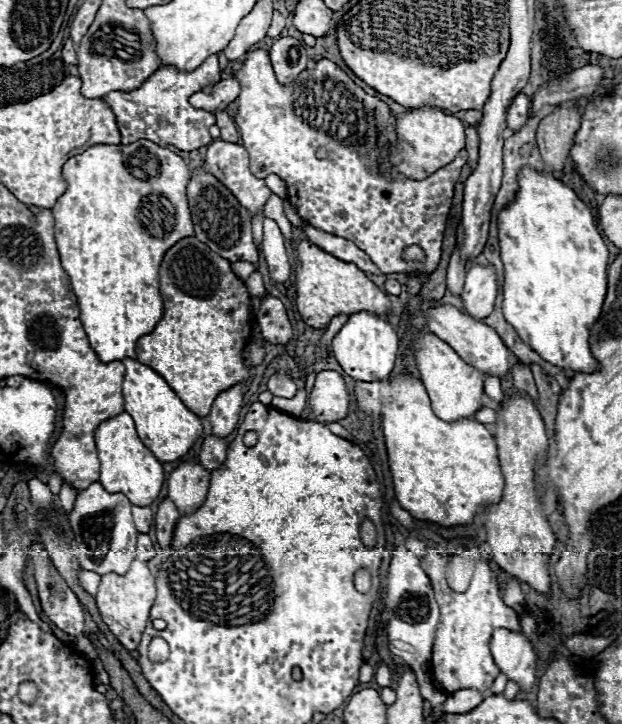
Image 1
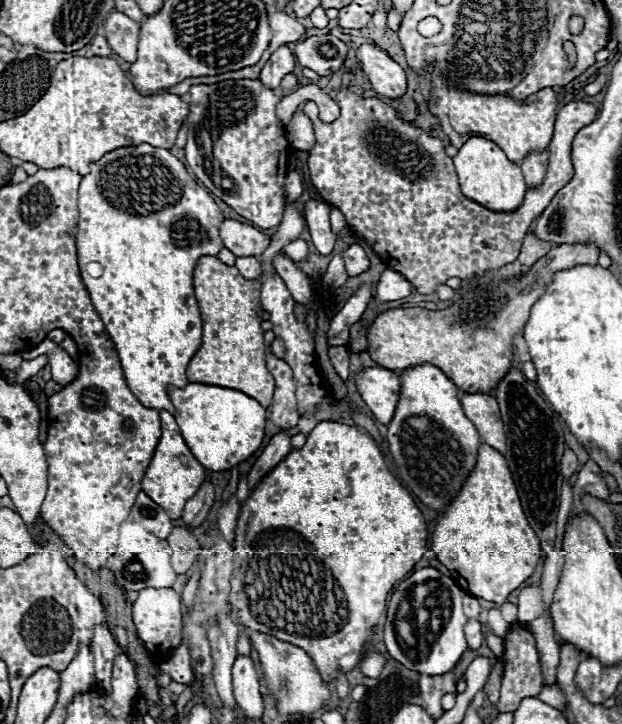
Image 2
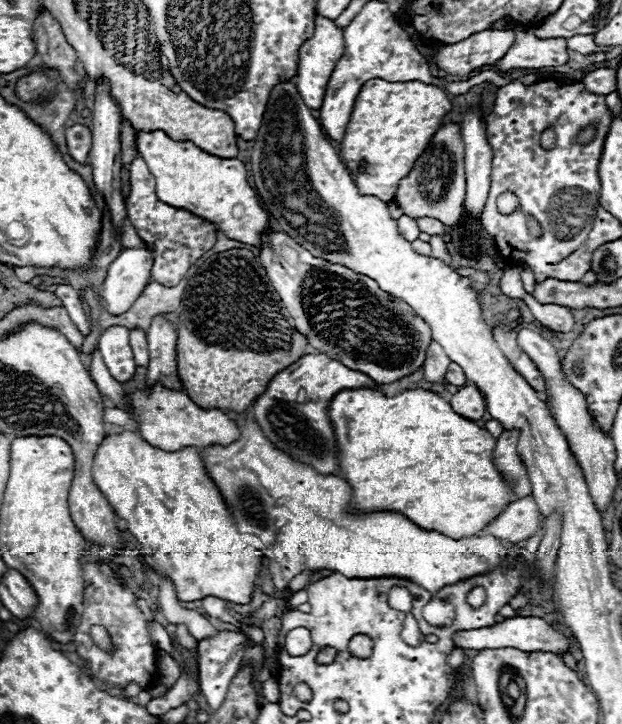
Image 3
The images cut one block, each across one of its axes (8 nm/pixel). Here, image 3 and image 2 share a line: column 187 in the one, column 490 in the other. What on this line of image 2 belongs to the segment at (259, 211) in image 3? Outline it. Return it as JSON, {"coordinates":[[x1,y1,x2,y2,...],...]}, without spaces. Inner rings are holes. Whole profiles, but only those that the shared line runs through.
{"coordinates":[[474,136,454,156,454,168,460,178,460,190,466,198,482,204,494,212,510,212,518,208,528,190,518,164,506,158,506,154,490,140]]}

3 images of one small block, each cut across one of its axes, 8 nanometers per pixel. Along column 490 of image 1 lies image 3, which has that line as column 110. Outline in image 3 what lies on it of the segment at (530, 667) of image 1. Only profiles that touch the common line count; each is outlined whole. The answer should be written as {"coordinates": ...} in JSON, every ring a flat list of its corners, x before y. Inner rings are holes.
{"coordinates":[[94,626,94,634,92,634,92,640,94,640,94,644,98,646,98,648,102,648,102,650,112,650,112,640,110,640,110,634,108,634,108,630,104,628,104,626]]}

